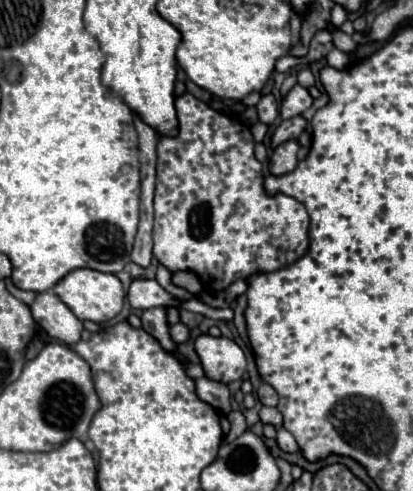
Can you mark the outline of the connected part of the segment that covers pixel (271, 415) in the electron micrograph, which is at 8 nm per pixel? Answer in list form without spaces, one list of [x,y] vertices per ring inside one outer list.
[[[262,407],[260,409],[260,421],[262,423],[272,423],[276,429],[282,427],[282,415],[276,407]]]

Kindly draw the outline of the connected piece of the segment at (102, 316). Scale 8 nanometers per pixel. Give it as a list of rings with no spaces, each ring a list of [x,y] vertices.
[[[94,269],[70,271],[62,281],[56,283],[56,287],[52,291],[70,307],[70,311],[74,311],[74,315],[78,315],[80,321],[88,319],[94,323],[106,323],[106,321],[114,319],[122,311],[124,297],[126,297],[124,287],[116,275],[94,271]]]

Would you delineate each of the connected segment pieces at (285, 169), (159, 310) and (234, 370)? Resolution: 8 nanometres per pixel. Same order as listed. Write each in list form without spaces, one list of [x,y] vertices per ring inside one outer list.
[[[290,139],[290,141],[280,143],[274,149],[272,157],[270,157],[270,171],[272,171],[272,175],[290,173],[296,167],[296,163],[298,163],[298,159],[296,159],[298,149],[300,149],[300,145],[298,145],[296,139]]]
[[[154,307],[154,309],[146,309],[142,313],[142,329],[150,331],[150,335],[154,335],[162,347],[166,351],[176,351],[176,343],[170,337],[170,327],[168,327],[168,319],[166,319],[166,307]]]
[[[200,335],[196,339],[196,353],[206,375],[214,381],[230,383],[240,379],[246,371],[244,351],[232,339]]]

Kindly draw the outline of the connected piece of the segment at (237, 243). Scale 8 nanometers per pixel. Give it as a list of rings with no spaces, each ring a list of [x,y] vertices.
[[[184,93],[182,97],[176,99],[176,111],[178,111],[178,123],[180,123],[180,133],[172,139],[168,137],[158,137],[158,165],[156,165],[156,188],[154,194],[154,222],[153,222],[153,255],[166,265],[170,271],[194,271],[202,285],[206,287],[204,291],[224,291],[226,287],[230,287],[236,279],[254,275],[254,273],[268,273],[268,271],[276,271],[282,269],[290,263],[294,263],[296,259],[300,259],[306,249],[308,249],[308,213],[304,209],[304,205],[300,201],[296,201],[294,197],[288,197],[284,193],[276,193],[276,195],[268,195],[264,189],[264,177],[262,177],[262,163],[258,159],[254,159],[254,139],[252,139],[252,131],[246,123],[234,121],[218,111],[214,111],[210,105],[206,105],[204,101],[196,99],[190,93]]]

